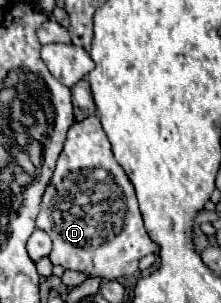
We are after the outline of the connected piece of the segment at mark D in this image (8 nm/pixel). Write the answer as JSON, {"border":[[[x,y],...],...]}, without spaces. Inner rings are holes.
{"border":[[[96,116],[74,122],[68,130],[54,178],[42,196],[36,226],[54,242],[50,252],[52,264],[108,280],[134,274],[138,270],[138,262],[146,254],[158,252],[158,244],[144,228],[134,186],[114,160],[110,142]]]}

